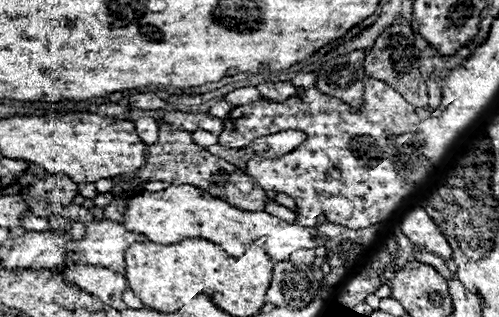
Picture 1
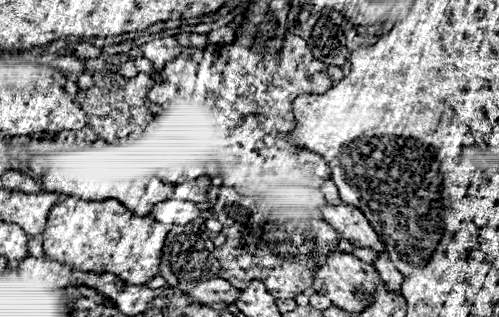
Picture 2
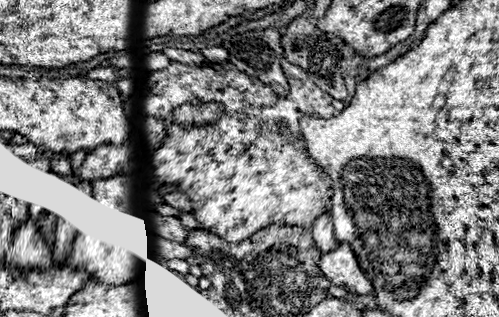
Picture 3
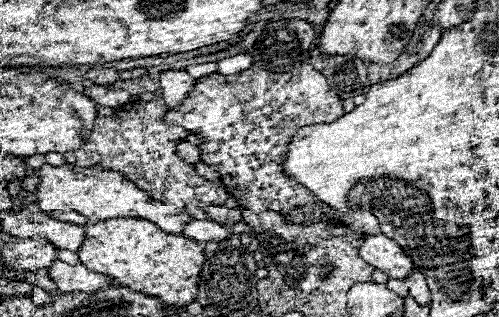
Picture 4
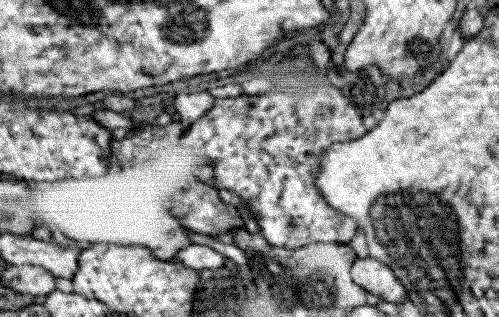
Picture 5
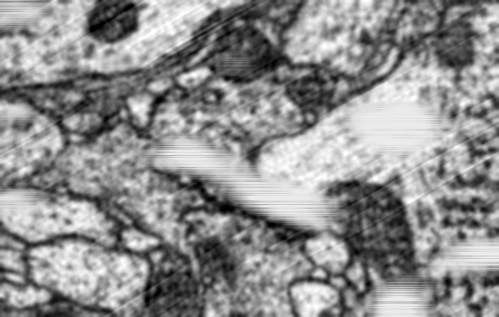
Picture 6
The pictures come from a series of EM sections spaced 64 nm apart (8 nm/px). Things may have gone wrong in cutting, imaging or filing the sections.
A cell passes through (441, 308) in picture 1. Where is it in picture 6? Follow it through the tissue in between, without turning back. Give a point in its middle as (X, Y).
(318, 306)

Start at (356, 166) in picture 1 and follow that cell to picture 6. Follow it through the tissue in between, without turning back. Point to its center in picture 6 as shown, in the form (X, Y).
(212, 140)

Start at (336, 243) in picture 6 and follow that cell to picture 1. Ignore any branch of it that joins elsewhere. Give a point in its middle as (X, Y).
(418, 226)

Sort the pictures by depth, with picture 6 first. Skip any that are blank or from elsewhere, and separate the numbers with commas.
6, 4, 5, 2, 3, 1

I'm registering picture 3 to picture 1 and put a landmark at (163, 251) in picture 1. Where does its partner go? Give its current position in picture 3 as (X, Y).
(114, 293)

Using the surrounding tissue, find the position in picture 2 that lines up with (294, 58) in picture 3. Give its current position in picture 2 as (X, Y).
(298, 31)

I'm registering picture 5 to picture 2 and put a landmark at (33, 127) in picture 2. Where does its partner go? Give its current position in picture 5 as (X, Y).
(60, 176)

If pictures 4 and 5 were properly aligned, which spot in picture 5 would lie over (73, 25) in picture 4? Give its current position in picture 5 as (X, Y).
(90, 50)

